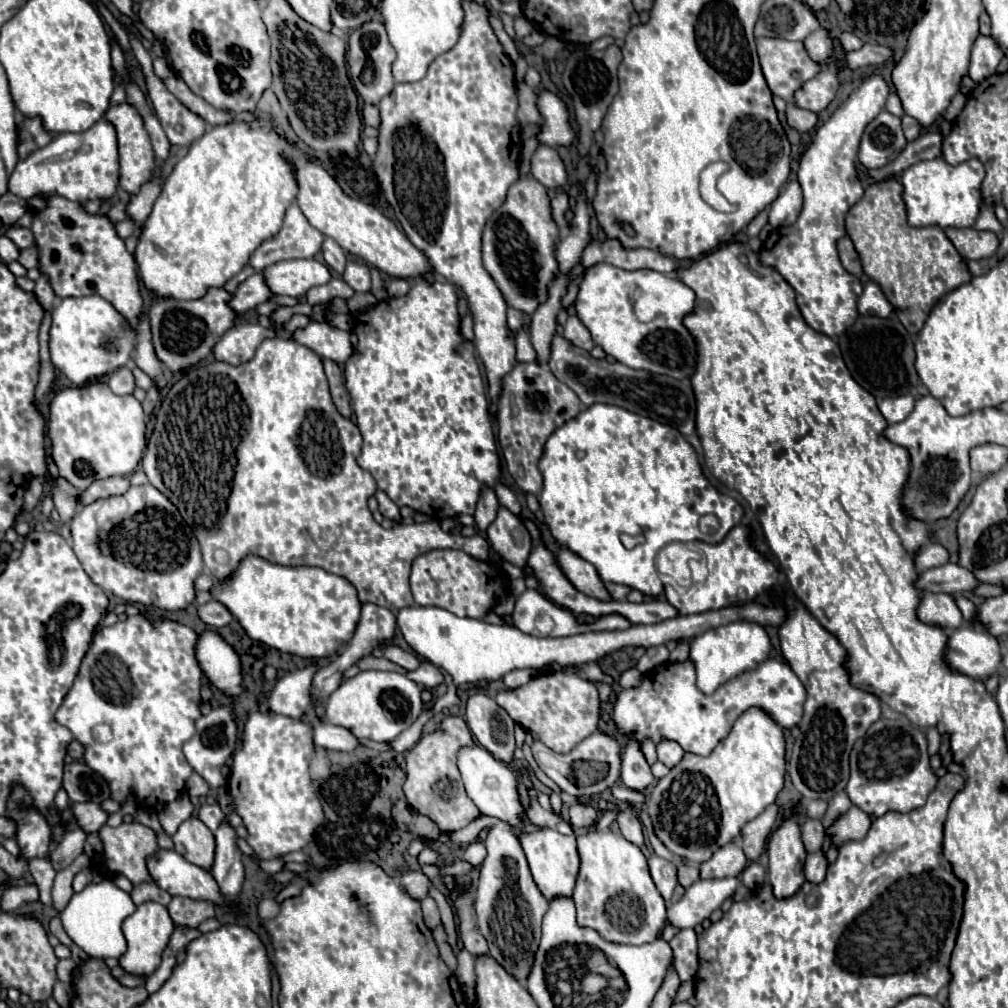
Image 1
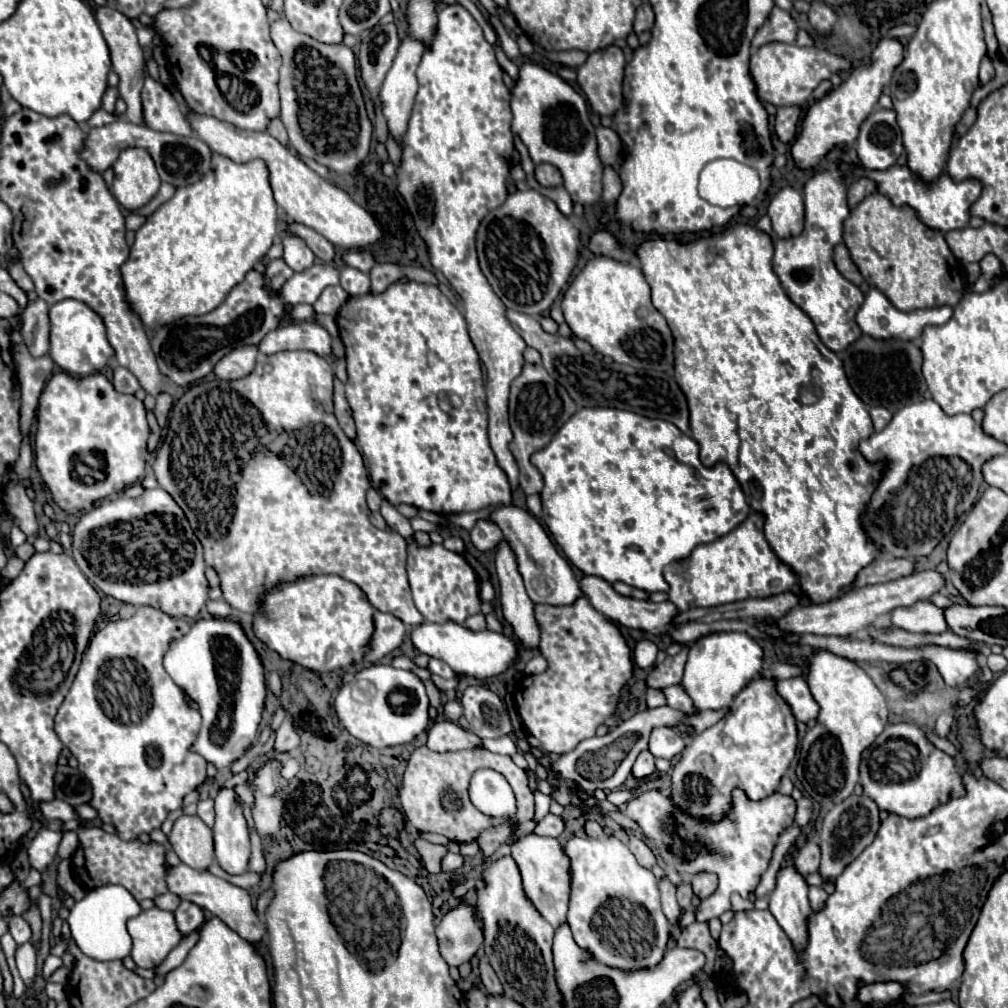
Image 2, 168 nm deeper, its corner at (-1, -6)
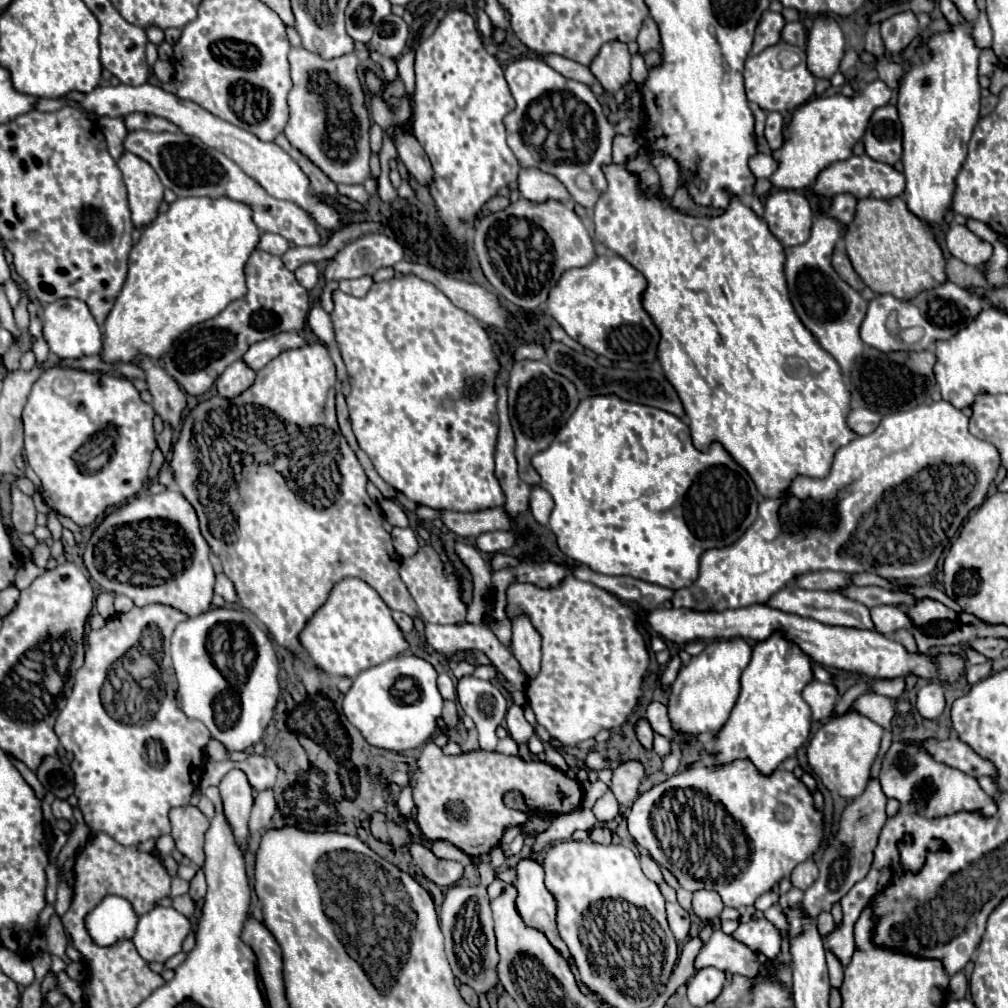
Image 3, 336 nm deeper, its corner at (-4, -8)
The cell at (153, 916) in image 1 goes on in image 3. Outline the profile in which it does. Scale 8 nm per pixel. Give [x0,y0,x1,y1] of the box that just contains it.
[132,905,192,963]

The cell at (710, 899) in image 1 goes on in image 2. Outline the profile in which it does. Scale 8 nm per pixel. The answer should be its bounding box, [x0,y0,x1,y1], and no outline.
[625,791,795,923]

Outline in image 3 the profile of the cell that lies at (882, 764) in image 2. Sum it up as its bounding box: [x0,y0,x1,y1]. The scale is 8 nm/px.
[878,739,998,817]

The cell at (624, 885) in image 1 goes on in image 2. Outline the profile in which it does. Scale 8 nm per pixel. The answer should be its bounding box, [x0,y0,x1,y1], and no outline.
[565,837,669,969]

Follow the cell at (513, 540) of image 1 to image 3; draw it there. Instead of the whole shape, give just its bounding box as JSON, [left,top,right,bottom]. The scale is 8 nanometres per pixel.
[512,617,540,679]

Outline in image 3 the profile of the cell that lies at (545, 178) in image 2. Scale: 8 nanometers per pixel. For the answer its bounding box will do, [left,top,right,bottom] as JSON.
[518,169,570,203]

